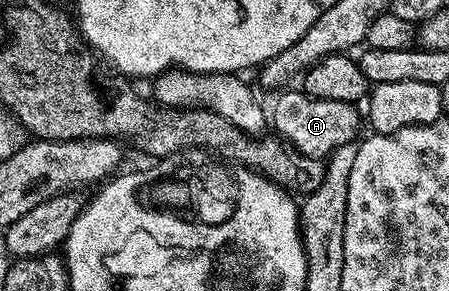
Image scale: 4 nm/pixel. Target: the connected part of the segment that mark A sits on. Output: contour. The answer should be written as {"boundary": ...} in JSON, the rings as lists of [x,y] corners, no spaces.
{"boundary":[[[286,89],[272,107],[272,127],[291,147],[313,159],[325,160],[340,145],[346,145],[359,138],[358,110],[352,103],[314,99],[301,89]]]}

